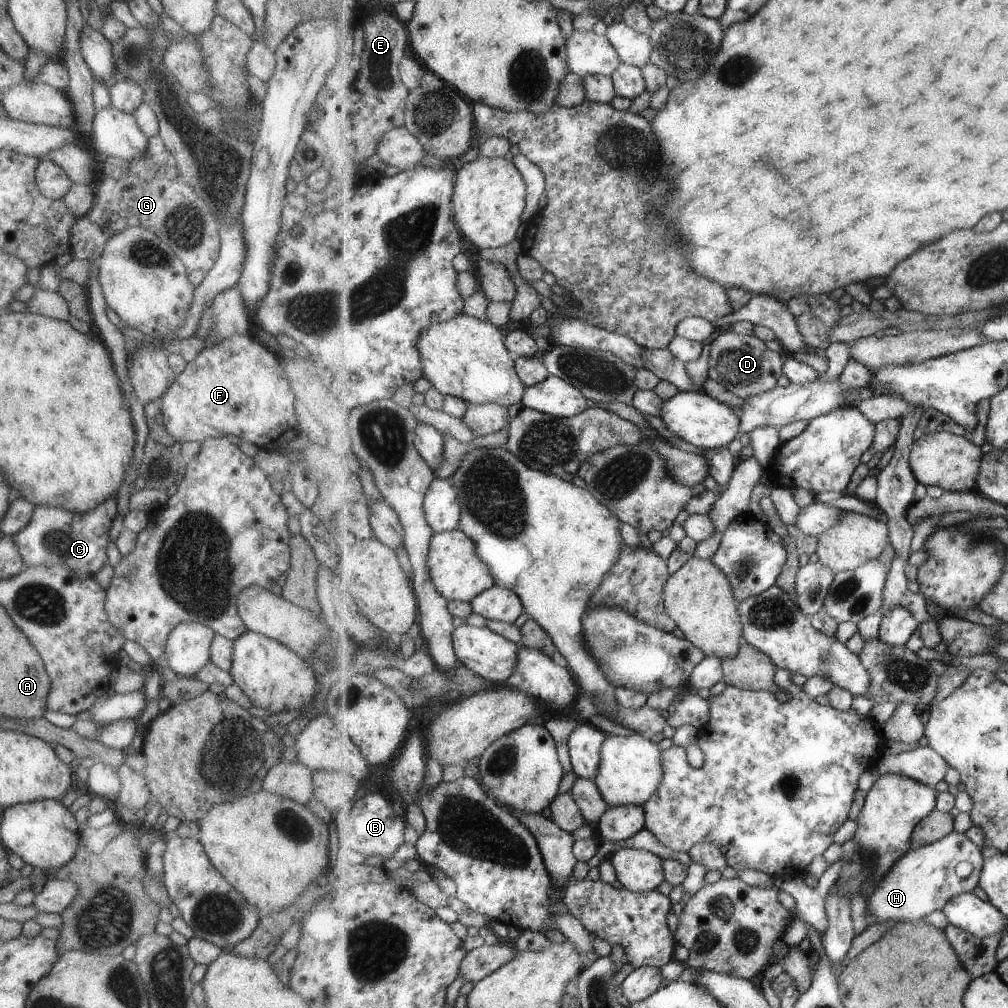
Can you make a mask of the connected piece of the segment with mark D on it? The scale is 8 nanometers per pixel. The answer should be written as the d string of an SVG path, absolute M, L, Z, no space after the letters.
M725 331L712 342L709 355L710 378L731 391L735 396L748 399L777 387L784 374L784 358L781 352L769 350L761 338Z

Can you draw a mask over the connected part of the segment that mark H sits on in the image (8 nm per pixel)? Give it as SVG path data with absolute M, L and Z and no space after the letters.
M953 831L933 844L912 848L894 862L870 894L866 902L866 914L872 917L870 925L887 921L921 922L932 912L944 909L956 896L974 891L980 884L985 863L982 847L975 844L966 832Z

